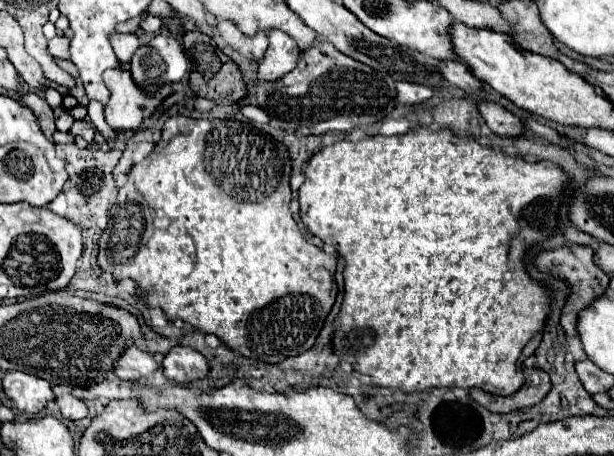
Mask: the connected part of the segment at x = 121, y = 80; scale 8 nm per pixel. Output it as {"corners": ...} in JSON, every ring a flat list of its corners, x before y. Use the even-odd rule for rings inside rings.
{"corners":[[122,68,106,70,104,84,110,90,110,98,104,104,104,118,116,130,138,130,142,120,152,116,162,102,174,94,174,86,166,84,148,96,136,86,132,74]]}

